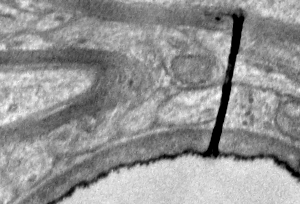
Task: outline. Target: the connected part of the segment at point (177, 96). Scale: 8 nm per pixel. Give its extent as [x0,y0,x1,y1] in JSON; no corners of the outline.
[156,85,237,125]

